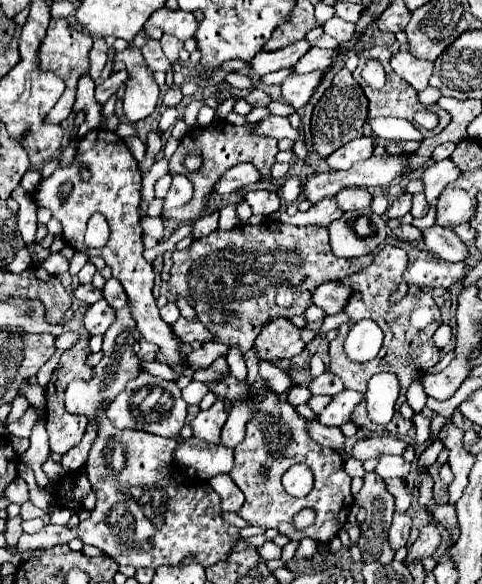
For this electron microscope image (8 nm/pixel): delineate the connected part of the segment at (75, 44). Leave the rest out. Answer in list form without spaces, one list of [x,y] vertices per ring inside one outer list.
[[[53,18],[51,26],[47,30],[47,36],[43,38],[41,46],[39,46],[39,70],[41,72],[53,72],[57,74],[63,82],[65,82],[65,92],[59,98],[59,102],[55,104],[55,108],[47,114],[47,124],[61,124],[69,114],[71,114],[71,106],[75,102],[75,88],[77,88],[77,80],[89,72],[89,50],[91,50],[91,36],[87,32],[81,32],[77,28],[73,28],[65,18]]]

